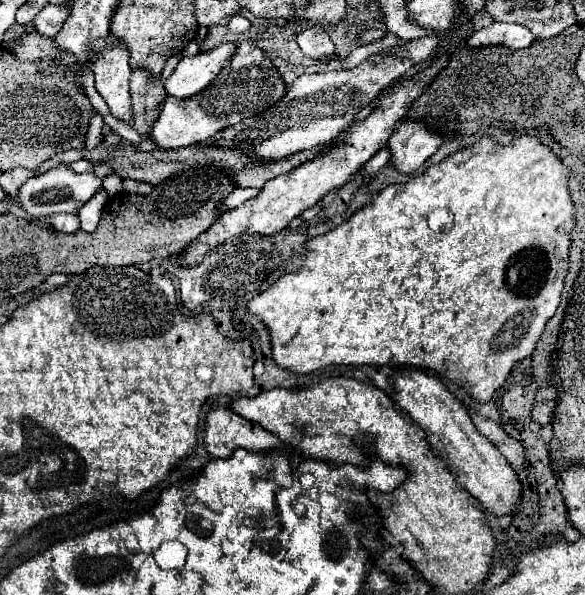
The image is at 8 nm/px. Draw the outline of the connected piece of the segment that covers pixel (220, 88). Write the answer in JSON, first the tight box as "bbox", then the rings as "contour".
{"bbox":[148,40,286,150],"contour":[[[244,40],[240,42],[232,64],[224,68],[208,88],[198,92],[198,96],[190,96],[190,100],[178,100],[174,96],[164,98],[148,138],[162,150],[200,144],[212,138],[222,128],[232,126],[246,116],[264,112],[268,106],[276,104],[276,100],[284,96],[284,90],[286,84],[282,82],[276,68],[270,66],[270,60],[264,56],[258,44],[254,40]]]}

